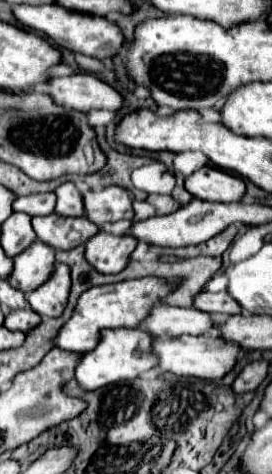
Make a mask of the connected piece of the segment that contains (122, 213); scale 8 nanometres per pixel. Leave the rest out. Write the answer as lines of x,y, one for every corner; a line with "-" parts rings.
108,186
104,190
90,190
84,194
86,216
94,224
134,220
130,192
122,186

